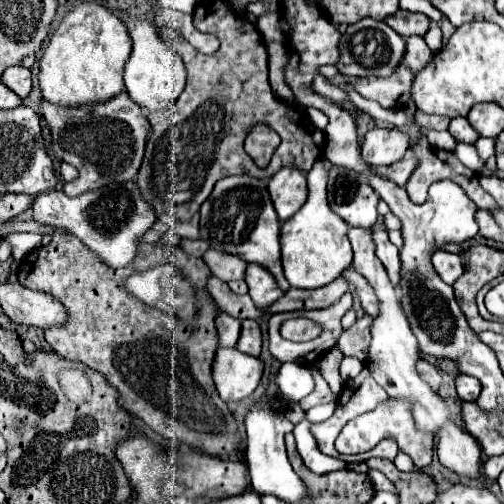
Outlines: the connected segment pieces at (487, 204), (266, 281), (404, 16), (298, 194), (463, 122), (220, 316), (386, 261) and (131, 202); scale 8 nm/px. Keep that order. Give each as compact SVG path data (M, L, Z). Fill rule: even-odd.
M421 135L421 141L415 147L415 155L421 157L421 167L417 167L417 173L413 173L407 185L407 193L413 203L425 203L427 189L433 181L451 179L459 183L459 187L463 187L463 191L475 199L481 209L495 209L495 201L479 185L479 175L461 165L451 151L429 147L427 139Z
M249 263L245 275L247 275L245 281L249 285L249 295L253 297L253 301L257 305L267 307L285 295L285 291L279 289L275 277L265 267L261 267L259 263Z
M399 9L397 13L389 15L385 19L385 23L395 29L399 35L403 37L411 37L411 35L425 35L429 29L429 19L421 13L409 13Z
M283 165L269 179L267 187L281 221L287 221L291 215L295 215L307 199L307 177L295 165Z
M455 117L449 123L449 133L463 143L475 143L477 141L477 131L469 125L469 121L465 117Z
M219 311L215 317L215 325L219 331L219 347L235 347L241 331L241 321L229 317L229 313Z
M375 231L373 239L377 245L377 257L381 259L383 267L387 269L391 283L395 285L395 289L401 289L401 259L399 259L397 247L389 241L387 231Z
M125 181L125 183L109 183L105 187L99 189L91 189L85 191L77 197L67 197L61 189L53 189L53 191L45 191L41 195L37 195L33 199L33 219L37 223L53 223L55 227L65 227L67 231L71 231L75 237L79 237L83 241L83 245L105 265L109 265L111 269L119 269L125 267L133 261L135 253L137 253L137 245L139 239L147 233L147 229L153 227L153 223L157 221L157 215L153 211L153 207L149 203L143 201L141 191L137 187L135 181Z

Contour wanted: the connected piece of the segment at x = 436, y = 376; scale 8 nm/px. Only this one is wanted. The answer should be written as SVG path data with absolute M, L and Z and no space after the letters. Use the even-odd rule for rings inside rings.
M425 359L419 361L419 373L421 373L421 377L433 387L433 391L437 391L437 389L443 385L441 371L439 371L435 365L431 365L429 361L425 361Z

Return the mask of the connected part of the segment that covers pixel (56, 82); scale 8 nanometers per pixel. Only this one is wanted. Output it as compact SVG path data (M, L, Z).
M97 1L75 5L59 23L41 61L39 85L45 101L57 105L85 105L107 101L123 87L123 65L131 53L131 37L117 15Z

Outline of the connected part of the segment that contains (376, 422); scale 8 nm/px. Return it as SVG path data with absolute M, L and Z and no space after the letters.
M387 399L385 405L379 405L375 411L371 413L363 413L361 417L355 417L353 421L349 421L343 431L339 433L337 441L335 441L335 449L339 453L347 453L347 455L357 455L357 453L365 453L371 451L379 439L395 439L399 449L403 453L407 453L417 469L423 469L431 463L431 455L433 455L433 435L421 433L415 429L411 411L409 411L409 403L407 401L397 401L397 399Z

